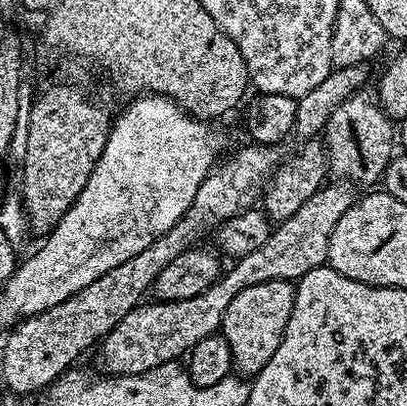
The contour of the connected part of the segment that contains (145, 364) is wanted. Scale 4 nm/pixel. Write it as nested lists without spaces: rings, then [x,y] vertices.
[[[323,185],[321,190],[310,197],[308,204],[303,204],[292,216],[288,216],[288,220],[277,223],[268,240],[256,248],[256,252],[237,259],[231,265],[234,267],[231,270],[229,267],[221,279],[200,292],[200,296],[179,302],[150,300],[135,306],[132,312],[128,312],[128,316],[124,316],[124,320],[120,320],[120,324],[116,324],[116,328],[112,328],[112,332],[108,332],[97,343],[96,351],[106,361],[105,373],[110,376],[147,374],[162,362],[181,359],[189,355],[190,350],[200,344],[200,340],[204,340],[204,336],[221,331],[224,312],[228,312],[232,296],[244,292],[244,288],[252,288],[252,284],[264,284],[268,280],[294,282],[312,272],[312,268],[327,265],[332,228],[336,228],[336,220],[340,220],[340,216],[344,216],[344,212],[348,212],[356,200],[356,194],[349,190],[349,185],[330,185]]]

